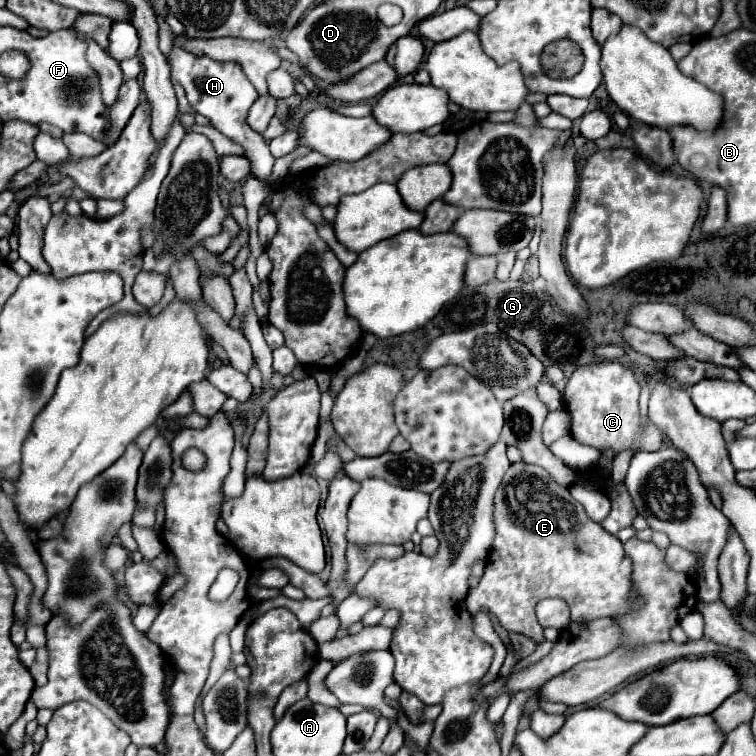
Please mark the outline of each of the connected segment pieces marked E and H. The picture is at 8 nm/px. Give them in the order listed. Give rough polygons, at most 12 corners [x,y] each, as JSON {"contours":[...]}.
{"contours":[[[511,464],[465,600],[541,644],[535,606],[639,606],[621,540],[543,468]],[[171,50],[191,108],[245,148],[269,182],[275,158],[247,112],[257,90],[233,62]]]}

